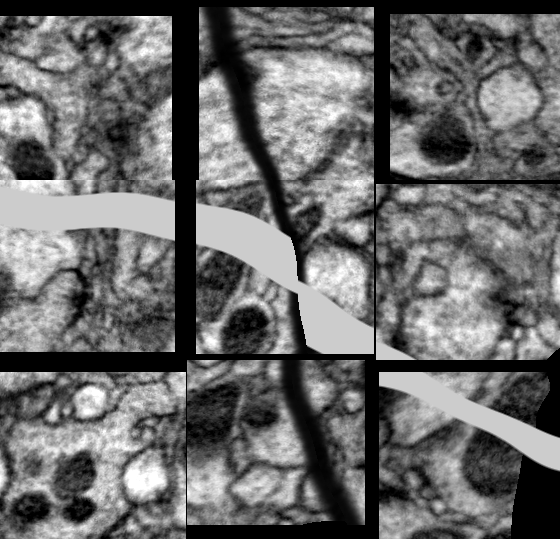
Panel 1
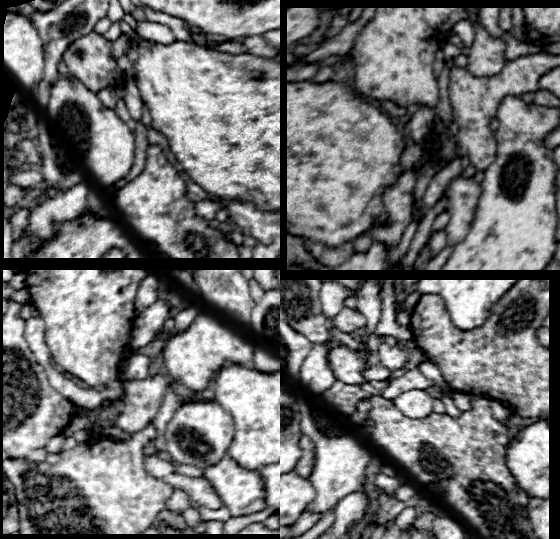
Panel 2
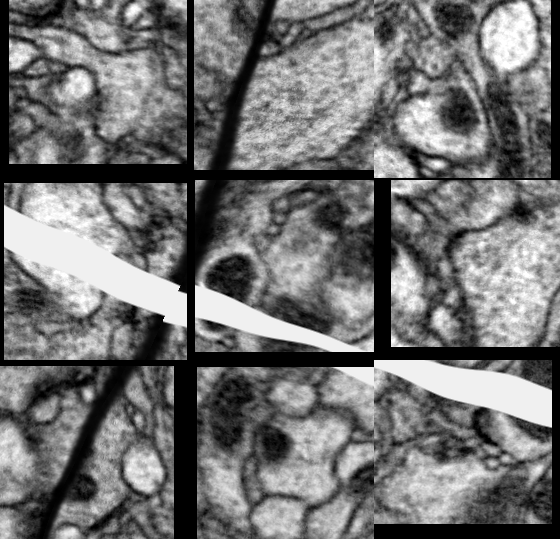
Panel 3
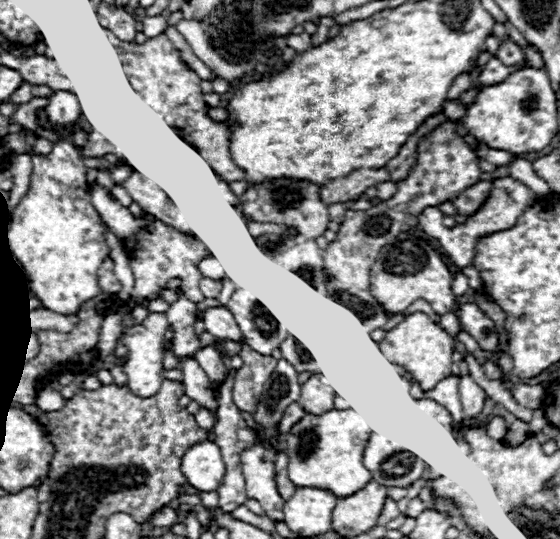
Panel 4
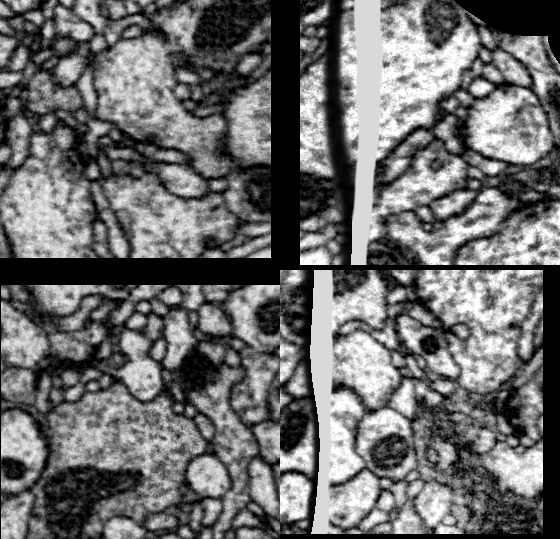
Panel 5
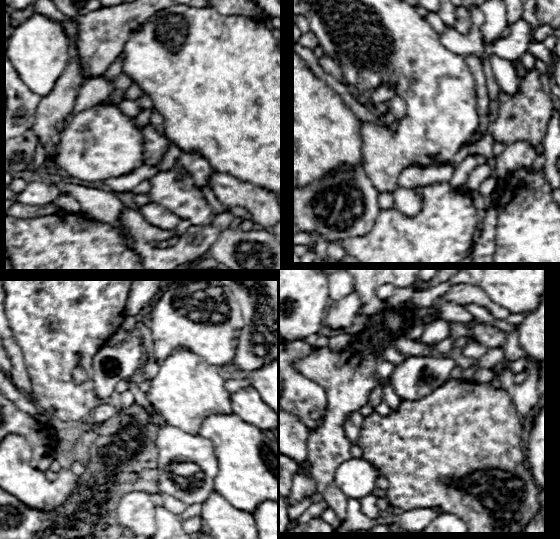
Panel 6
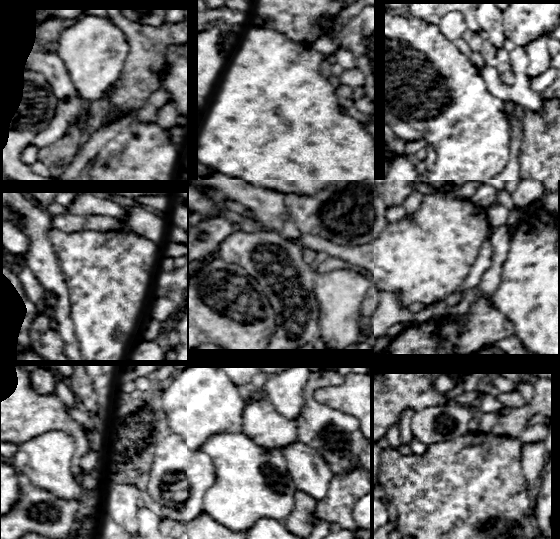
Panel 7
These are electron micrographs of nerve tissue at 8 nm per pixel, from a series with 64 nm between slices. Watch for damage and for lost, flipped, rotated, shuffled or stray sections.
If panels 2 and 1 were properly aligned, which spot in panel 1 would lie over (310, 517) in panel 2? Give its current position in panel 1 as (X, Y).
(230, 516)

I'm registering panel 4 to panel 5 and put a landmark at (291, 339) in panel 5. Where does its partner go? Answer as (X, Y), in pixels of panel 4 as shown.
(296, 360)

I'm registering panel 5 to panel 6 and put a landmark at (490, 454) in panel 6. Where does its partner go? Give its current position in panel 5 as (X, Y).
(78, 458)

